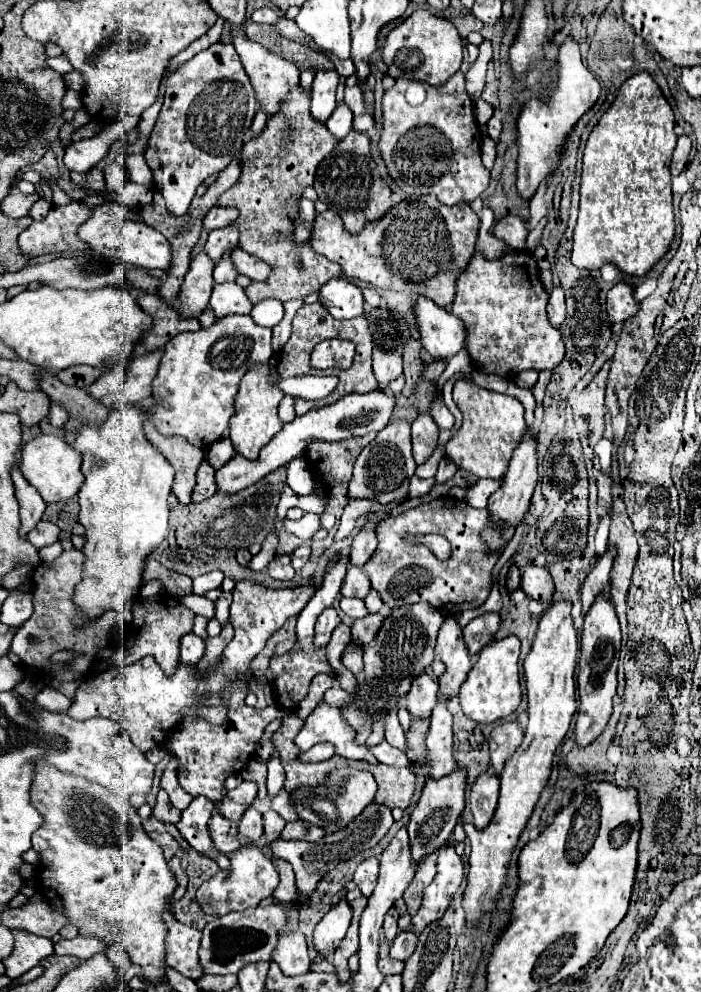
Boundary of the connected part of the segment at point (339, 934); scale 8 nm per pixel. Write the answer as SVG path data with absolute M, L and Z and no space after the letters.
M342 895L340 901L322 917L322 921L314 929L314 945L316 945L318 953L326 955L326 959L332 957L332 951L336 951L336 947L340 945L340 941L344 939L344 935L350 927L352 907L348 907L348 905L350 903Z

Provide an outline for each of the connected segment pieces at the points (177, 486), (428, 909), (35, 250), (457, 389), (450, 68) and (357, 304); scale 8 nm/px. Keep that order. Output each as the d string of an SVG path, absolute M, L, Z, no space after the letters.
M146 423L144 431L146 431L148 439L166 455L166 459L170 459L170 463L176 469L172 491L176 493L178 501L190 503L192 487L196 483L196 469L204 459L204 449L188 443L182 437L164 437L150 423Z
M450 839L444 849L440 849L438 859L436 859L436 877L434 881L424 889L422 895L422 907L420 911L412 917L412 931L418 935L428 923L440 919L444 911L448 909L448 903L456 889L462 883L464 875L464 865L460 861L460 855L454 849L454 841Z
M70 203L64 207L54 205L42 221L34 221L20 233L20 249L30 257L88 249L88 245L78 237L78 229L92 217L92 211L94 209L84 203Z
M456 381L452 397L464 415L464 423L460 431L444 445L444 455L454 461L458 469L476 475L478 479L500 479L508 467L508 459L512 457L516 443L526 433L522 403L512 395L478 387L472 381Z
M416 9L408 19L404 19L386 35L386 43L382 47L382 63L388 67L386 75L392 79L416 79L430 85L442 85L460 69L462 39L454 23L448 19L436 17L428 9Z
M330 279L320 289L320 301L334 319L354 319L364 313L362 291L348 279Z

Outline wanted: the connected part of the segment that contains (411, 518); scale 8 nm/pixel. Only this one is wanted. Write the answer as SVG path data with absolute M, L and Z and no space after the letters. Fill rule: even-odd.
M440 497L430 503L422 503L396 517L384 519L378 525L378 547L362 567L362 571L370 577L372 587L380 593L382 601L388 607L396 607L396 603L426 601L446 615L458 615L462 611L478 609L490 595L492 569L504 551L490 551L490 547L484 545L484 529L492 529L488 509L474 509L466 501L458 501L452 497ZM428 533L442 535L450 541L450 559L440 561L426 545L408 541L410 535L418 537Z

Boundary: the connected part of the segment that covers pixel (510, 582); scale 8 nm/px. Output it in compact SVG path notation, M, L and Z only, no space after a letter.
M512 565L510 567L510 571L508 571L508 577L506 577L506 587L508 587L508 591L512 593L512 591L516 591L516 589L520 589L520 581L522 581L522 577L520 577L522 573L520 573L520 569L516 567L516 565Z

